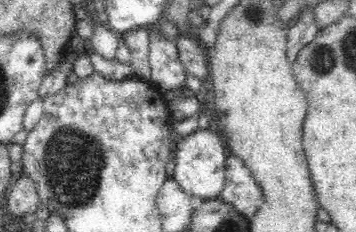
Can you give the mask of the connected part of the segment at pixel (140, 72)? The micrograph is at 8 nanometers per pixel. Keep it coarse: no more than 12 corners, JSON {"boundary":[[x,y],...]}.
{"boundary":[[133,29],[122,35],[129,48],[132,76],[151,79],[149,31]]}

